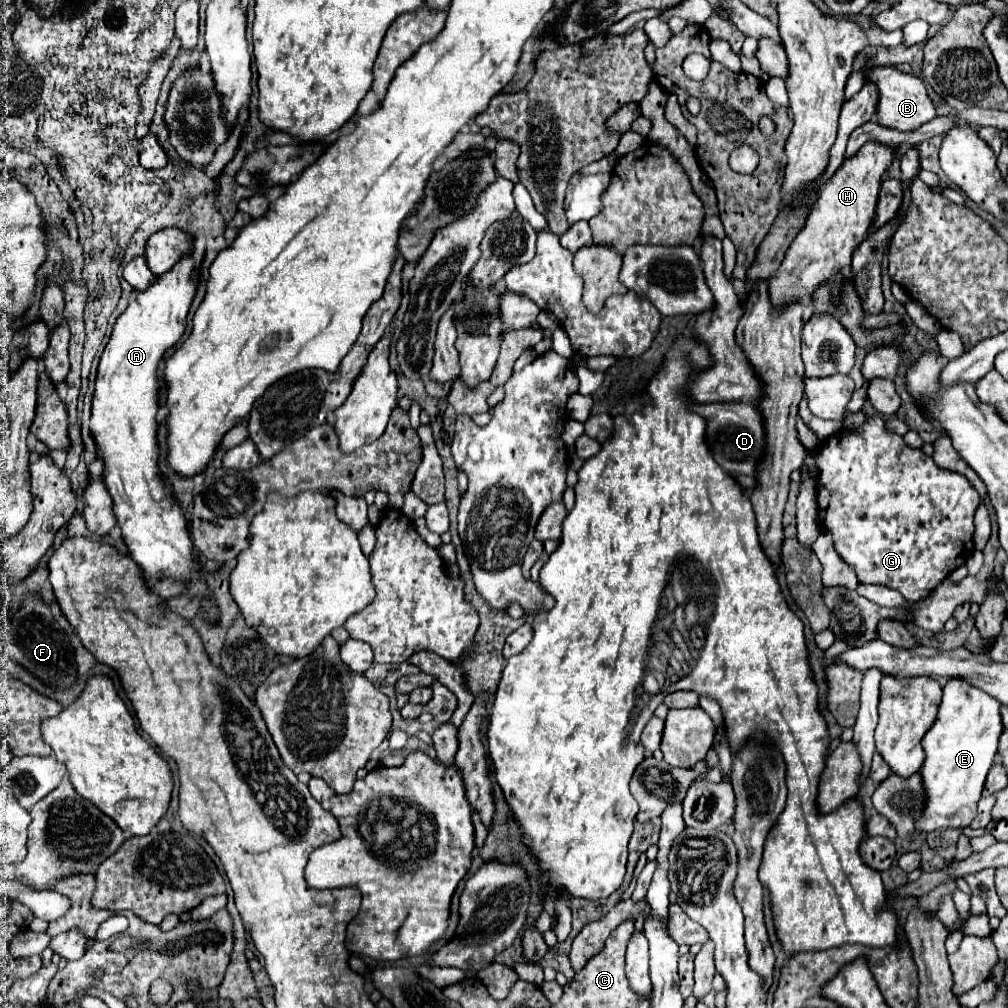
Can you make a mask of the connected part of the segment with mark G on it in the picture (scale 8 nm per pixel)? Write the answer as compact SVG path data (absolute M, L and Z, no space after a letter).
M869 415L861 433L841 429L833 437L829 437L825 441L825 447L817 455L817 465L819 465L819 483L817 483L819 521L821 521L821 525L825 525L825 529L829 529L833 533L833 543L835 543L835 549L837 549L839 557L855 567L855 573L857 573L859 581L863 581L863 583L881 583L881 585L897 589L907 601L919 601L933 587L937 587L953 569L963 565L967 561L967 557L973 553L973 515L975 515L975 509L979 507L979 493L969 483L969 479L965 479L959 473L937 467L933 463L933 459L929 455L925 455L921 449L913 449L913 447L905 445L901 435L889 433L885 429L883 417L871 417Z

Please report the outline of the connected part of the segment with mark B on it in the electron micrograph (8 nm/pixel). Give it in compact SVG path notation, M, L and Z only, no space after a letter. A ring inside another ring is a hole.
M879 65L875 69L869 69L867 75L869 81L875 81L879 85L879 105L877 105L877 121L885 127L897 129L897 131L915 131L923 123L935 119L937 109L927 93L925 83L911 73L901 73L893 65Z

